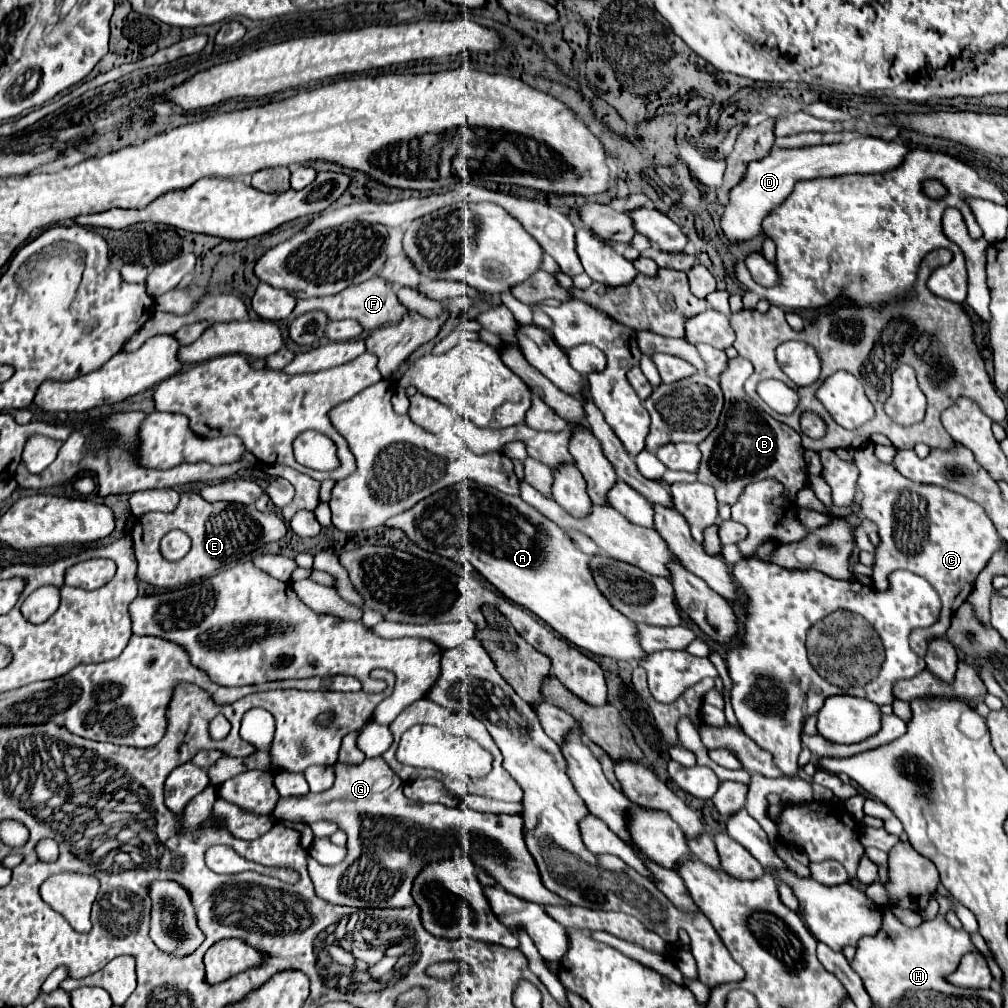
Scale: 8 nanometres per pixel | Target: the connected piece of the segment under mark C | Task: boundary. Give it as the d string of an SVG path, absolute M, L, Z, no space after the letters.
M872 443L856 449L854 463L860 469L858 491L862 493L862 513L878 525L880 535L876 563L872 567L874 587L884 589L884 585L888 585L888 575L896 569L904 569L928 579L928 583L932 583L940 595L940 619L932 627L916 629L910 635L912 651L924 657L928 641L946 635L952 615L970 595L978 573L1000 549L1000 537L994 523L978 503L972 503L970 499L948 489L920 485L902 477L894 465L876 459Z

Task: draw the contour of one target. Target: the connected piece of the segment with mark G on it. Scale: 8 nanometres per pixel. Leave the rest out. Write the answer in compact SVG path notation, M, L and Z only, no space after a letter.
M382 757L364 759L360 765L348 763L334 765L335 781L326 793L308 793L302 797L288 797L280 799L274 817L280 821L334 821L348 833L348 855L336 867L322 867L315 859L308 855L307 869L316 887L316 895L334 905L348 905L358 909L396 909L396 907L410 907L410 889L412 879L420 873L424 863L436 859L448 859L454 853L466 853L476 867L484 867L502 887L514 893L520 899L538 903L538 905L564 905L556 893L548 891L542 885L538 867L524 843L524 821L520 815L492 815L492 813L478 813L468 809L466 805L460 807L446 807L446 805L422 805L414 803L404 797L400 777L386 765Z

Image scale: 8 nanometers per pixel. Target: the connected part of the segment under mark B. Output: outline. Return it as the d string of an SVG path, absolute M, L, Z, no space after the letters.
M744 357L730 359L728 369L720 375L724 409L712 435L698 443L698 449L702 451L702 461L696 473L698 481L716 489L720 505L734 505L740 491L744 491L748 483L774 477L784 485L784 495L796 503L798 491L808 485L808 467L802 457L804 447L800 443L800 435L768 413L758 413L754 407L750 407L750 399L744 393L744 383L750 375L752 363L748 363Z

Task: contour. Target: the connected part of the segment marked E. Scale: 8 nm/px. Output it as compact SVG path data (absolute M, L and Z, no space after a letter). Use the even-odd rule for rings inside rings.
M188 493L180 499L174 513L146 513L132 527L132 537L136 539L134 551L138 561L138 579L156 587L176 589L200 577L210 577L218 569L240 561L262 545L280 541L284 535L286 523L274 513L260 513L254 505L242 503L208 503L198 493ZM172 529L180 529L192 539L188 555L180 561L166 561L158 549L160 537Z

